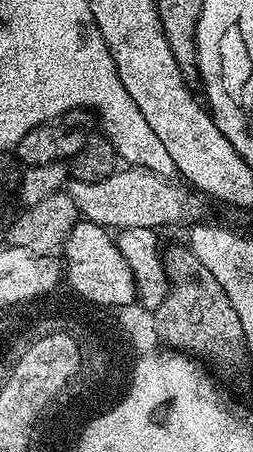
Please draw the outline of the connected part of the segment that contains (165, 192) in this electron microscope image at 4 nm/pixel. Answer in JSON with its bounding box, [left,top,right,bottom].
[65,167,204,231]

